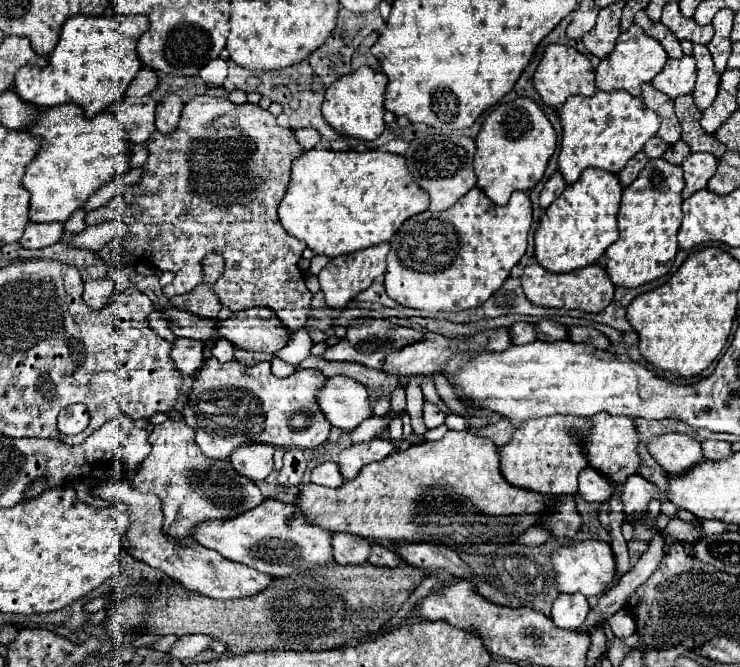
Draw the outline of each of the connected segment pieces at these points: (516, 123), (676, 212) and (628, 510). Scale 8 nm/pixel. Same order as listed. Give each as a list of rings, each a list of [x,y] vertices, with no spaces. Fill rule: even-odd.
[[[518,97],[510,103],[502,103],[486,117],[476,137],[474,171],[478,177],[478,187],[496,205],[506,205],[514,191],[528,191],[538,185],[554,149],[554,127],[532,99]]]
[[[650,159],[646,163],[646,167],[642,169],[642,173],[634,179],[632,185],[628,185],[624,189],[622,201],[620,201],[620,209],[618,209],[618,241],[612,243],[606,249],[606,271],[612,279],[614,285],[620,287],[638,287],[644,283],[650,283],[658,277],[664,277],[672,263],[674,257],[678,253],[678,243],[676,243],[676,233],[680,229],[682,223],[682,189],[684,189],[684,173],[678,165],[670,165],[662,159]]]
[[[630,475],[624,483],[622,489],[622,503],[624,503],[624,513],[626,515],[634,515],[634,513],[642,513],[648,507],[648,501],[658,497],[658,487],[652,485],[650,481],[646,481],[640,475]]]

